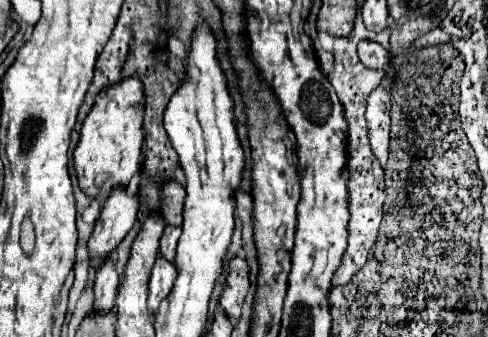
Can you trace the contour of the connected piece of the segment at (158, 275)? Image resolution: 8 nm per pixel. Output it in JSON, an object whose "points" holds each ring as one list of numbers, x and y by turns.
{"points":[[158,256,156,264,152,268,152,276,150,276,150,296,148,296,150,312,156,312,162,298,166,298,170,294,170,288,174,286,174,280,176,280,174,264,164,260,162,256]]}

